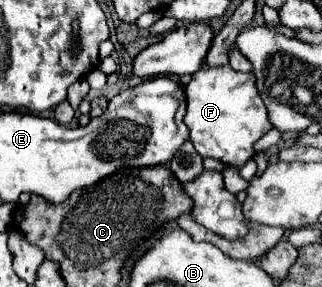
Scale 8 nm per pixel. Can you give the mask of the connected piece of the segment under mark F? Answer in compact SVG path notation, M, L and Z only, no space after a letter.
M203 62L203 66L191 76L191 82L185 86L185 96L187 96L185 124L191 132L191 142L193 142L195 150L203 158L215 158L229 166L243 166L247 160L253 158L253 144L271 130L269 118L267 118L267 108L257 90L255 76L245 74L245 72L235 72L229 64L209 66L207 62Z

